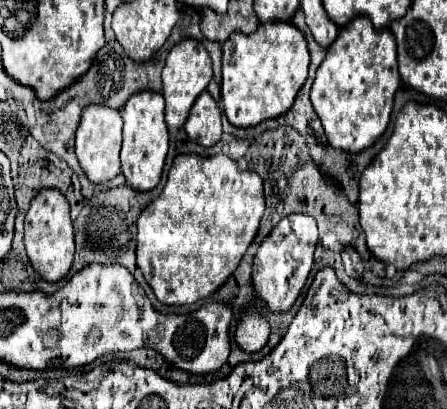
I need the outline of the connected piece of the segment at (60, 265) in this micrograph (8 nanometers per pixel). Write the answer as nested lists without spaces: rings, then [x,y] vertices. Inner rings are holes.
[[[47,189],[35,195],[31,207],[25,215],[25,249],[33,269],[45,281],[59,281],[67,275],[75,255],[75,235],[73,221],[69,215],[69,203],[61,191]]]

